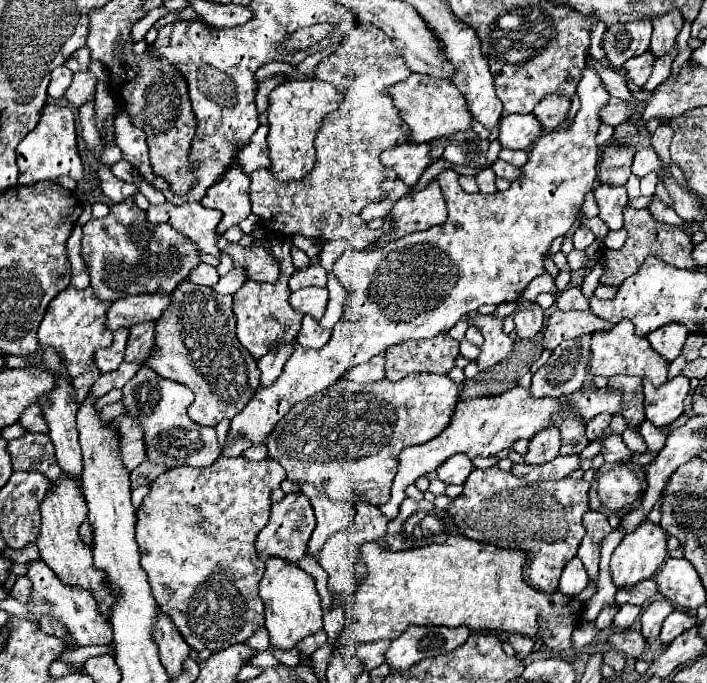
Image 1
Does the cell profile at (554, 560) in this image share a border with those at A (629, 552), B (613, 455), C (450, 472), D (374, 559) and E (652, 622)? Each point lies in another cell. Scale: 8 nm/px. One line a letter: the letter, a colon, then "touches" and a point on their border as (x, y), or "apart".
A: apart
B: apart
C: touches (467, 476)
D: touches (522, 566)
E: apart

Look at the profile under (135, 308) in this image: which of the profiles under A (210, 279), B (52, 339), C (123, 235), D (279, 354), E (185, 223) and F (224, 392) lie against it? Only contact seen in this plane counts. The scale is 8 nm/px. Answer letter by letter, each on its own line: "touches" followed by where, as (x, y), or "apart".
A: apart
B: touches (104, 318)
C: touches (141, 294)
D: apart
E: apart
F: touches (164, 308)

